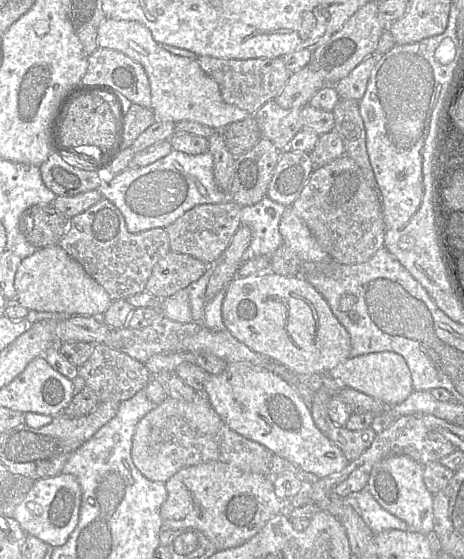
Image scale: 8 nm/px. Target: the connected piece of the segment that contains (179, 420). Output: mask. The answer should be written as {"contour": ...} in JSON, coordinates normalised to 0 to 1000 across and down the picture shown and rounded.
{"contour":[[[427,703],[412,719],[362,710],[297,755],[282,803],[295,839],[328,860],[358,862],[392,837],[472,825],[530,844],[584,853],[588,810],[498,769],[461,733],[442,703]]]}

